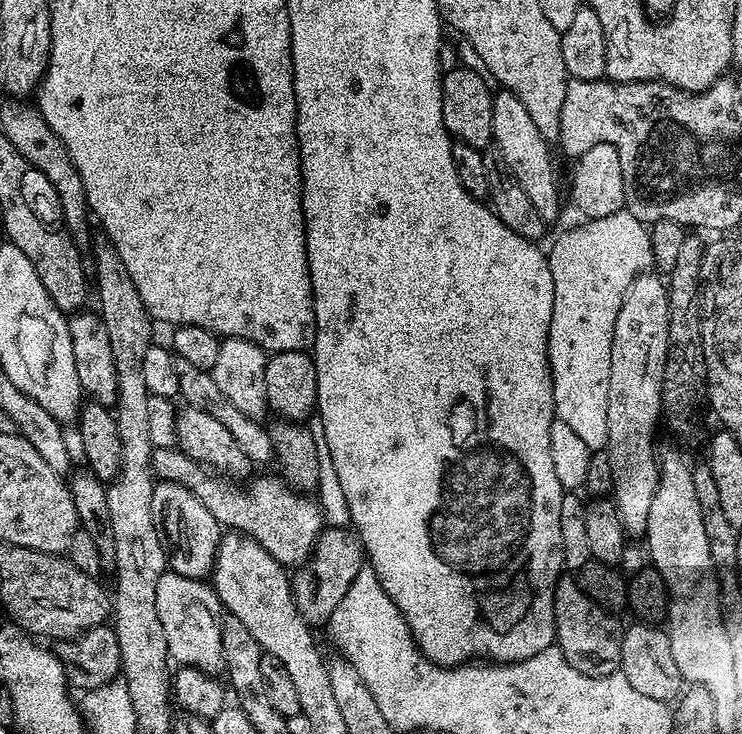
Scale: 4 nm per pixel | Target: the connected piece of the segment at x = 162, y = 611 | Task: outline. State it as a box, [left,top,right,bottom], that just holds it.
[154,570,224,673]

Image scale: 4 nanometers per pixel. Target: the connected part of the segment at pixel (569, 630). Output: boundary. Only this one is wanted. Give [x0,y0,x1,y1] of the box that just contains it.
[554,575,622,676]

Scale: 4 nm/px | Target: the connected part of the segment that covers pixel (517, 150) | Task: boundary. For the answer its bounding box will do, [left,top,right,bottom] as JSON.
[492,90,560,226]

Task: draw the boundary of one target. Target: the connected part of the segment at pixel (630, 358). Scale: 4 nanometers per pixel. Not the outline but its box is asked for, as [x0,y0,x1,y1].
[606,274,669,537]

